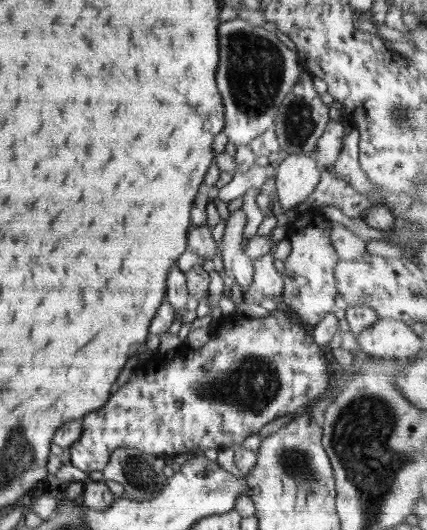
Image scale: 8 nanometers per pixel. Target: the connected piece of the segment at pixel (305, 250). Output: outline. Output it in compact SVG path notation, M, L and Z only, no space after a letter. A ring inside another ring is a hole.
M301 210L298 219L288 224L286 231L292 249L284 262L284 291L280 299L300 316L305 324L304 331L310 335L324 315L336 309L334 268L340 257L331 240L331 222L316 210Z

